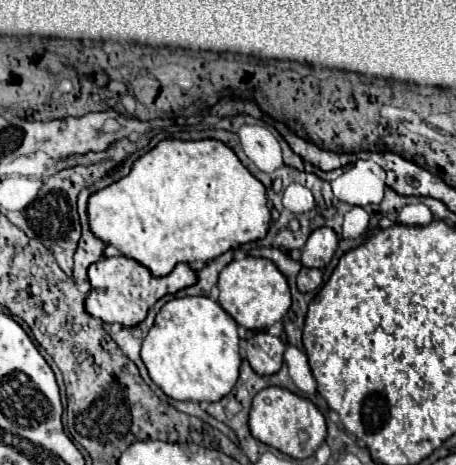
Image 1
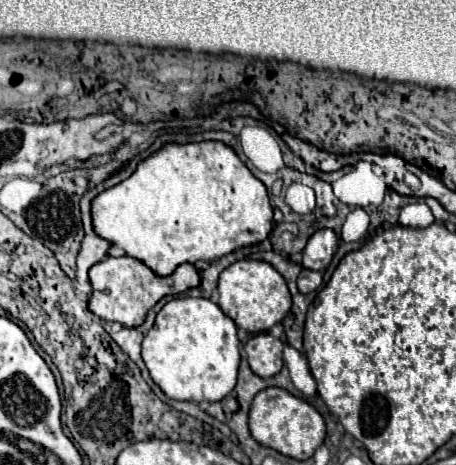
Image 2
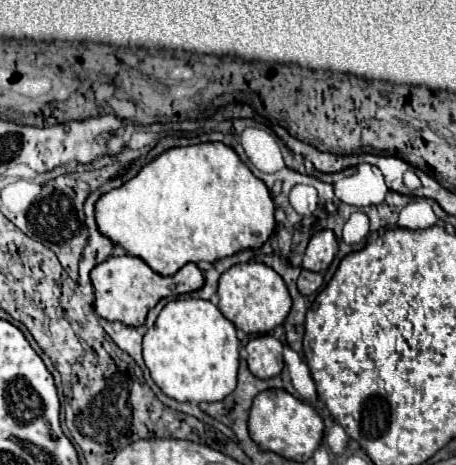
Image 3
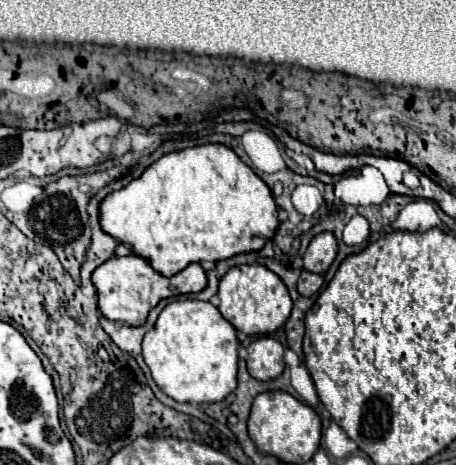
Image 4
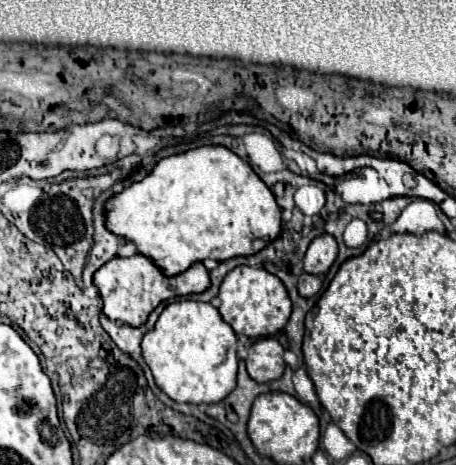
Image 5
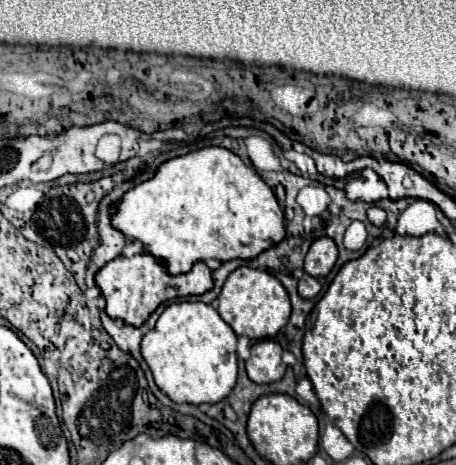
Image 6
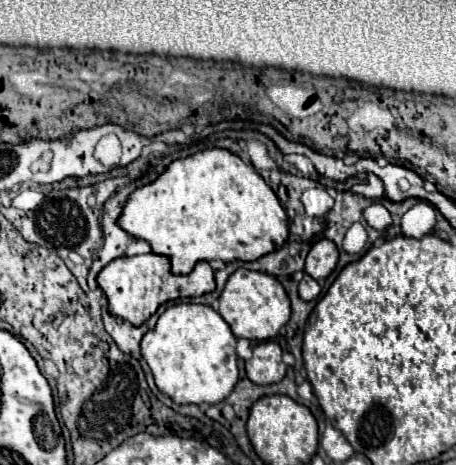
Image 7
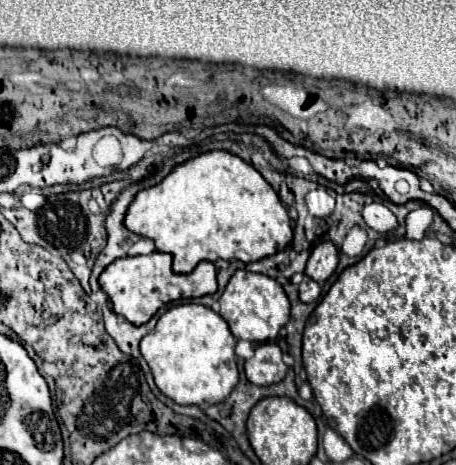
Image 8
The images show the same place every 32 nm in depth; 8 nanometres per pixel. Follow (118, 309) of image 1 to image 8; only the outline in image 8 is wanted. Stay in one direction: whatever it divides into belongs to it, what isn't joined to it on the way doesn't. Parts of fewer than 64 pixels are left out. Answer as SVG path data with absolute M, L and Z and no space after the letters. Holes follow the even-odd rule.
M152 252L148 256L126 256L114 260L100 274L98 282L102 290L110 296L116 314L124 316L134 326L142 326L168 302L214 294L218 290L216 272L218 270L212 262L200 262L190 274L176 274L172 272L172 256L168 256L166 252Z

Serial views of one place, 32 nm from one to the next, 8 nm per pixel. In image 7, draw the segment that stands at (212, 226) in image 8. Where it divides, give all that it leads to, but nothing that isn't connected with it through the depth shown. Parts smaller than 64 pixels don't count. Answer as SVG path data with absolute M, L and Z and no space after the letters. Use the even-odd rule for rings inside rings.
M220 148L202 150L172 162L156 182L130 194L118 224L130 236L150 242L152 252L168 256L174 274L192 272L194 264L200 260L252 262L282 248L290 236L290 220L276 192L264 182L252 164L242 162L236 154Z

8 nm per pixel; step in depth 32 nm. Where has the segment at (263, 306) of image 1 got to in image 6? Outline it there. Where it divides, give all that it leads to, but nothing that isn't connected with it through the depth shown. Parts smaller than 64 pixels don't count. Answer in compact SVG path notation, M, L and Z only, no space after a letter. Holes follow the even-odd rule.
M248 266L236 268L224 282L222 292L218 296L220 300L220 316L224 322L232 326L236 336L246 336L250 340L264 340L274 338L282 326L286 326L290 318L290 300L280 284L280 280L266 272L266 270L254 270Z

